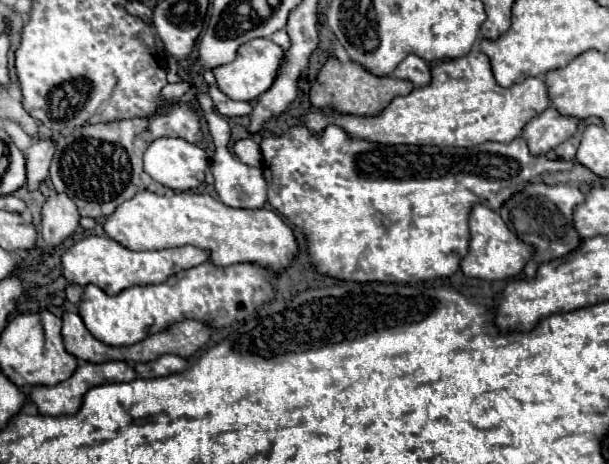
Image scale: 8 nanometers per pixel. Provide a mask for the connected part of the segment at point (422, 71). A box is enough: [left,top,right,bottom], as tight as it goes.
[393,55,431,87]

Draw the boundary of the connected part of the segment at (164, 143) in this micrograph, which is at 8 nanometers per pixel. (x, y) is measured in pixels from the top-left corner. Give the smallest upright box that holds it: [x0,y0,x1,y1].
[145,137,209,191]

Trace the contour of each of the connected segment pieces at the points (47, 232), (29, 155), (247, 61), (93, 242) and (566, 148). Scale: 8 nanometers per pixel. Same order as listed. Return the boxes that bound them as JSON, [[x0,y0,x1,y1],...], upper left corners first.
[[39,193,79,253],[25,139,53,191],[213,39,283,101],[63,237,209,295],[555,135,579,161]]

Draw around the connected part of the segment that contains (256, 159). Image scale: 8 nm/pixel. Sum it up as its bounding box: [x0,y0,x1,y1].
[233,139,261,167]

